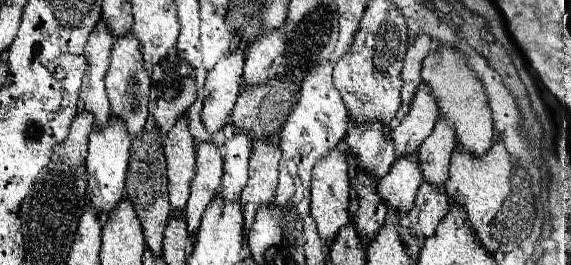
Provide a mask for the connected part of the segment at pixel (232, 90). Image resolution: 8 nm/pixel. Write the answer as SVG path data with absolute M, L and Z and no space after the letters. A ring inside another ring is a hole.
M235 50L225 54L211 72L207 72L205 84L205 98L203 98L203 124L209 132L219 130L225 126L229 114L233 112L241 82L243 82L243 66L245 54L243 50Z

